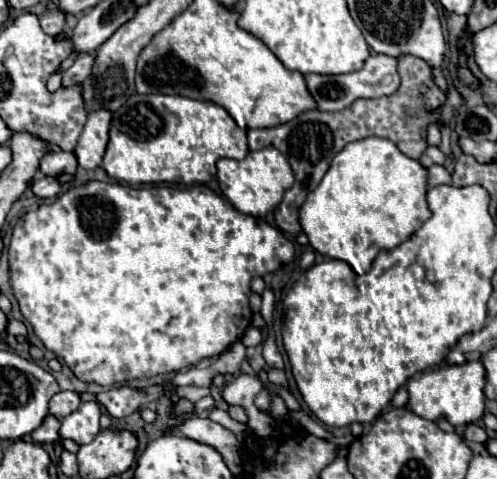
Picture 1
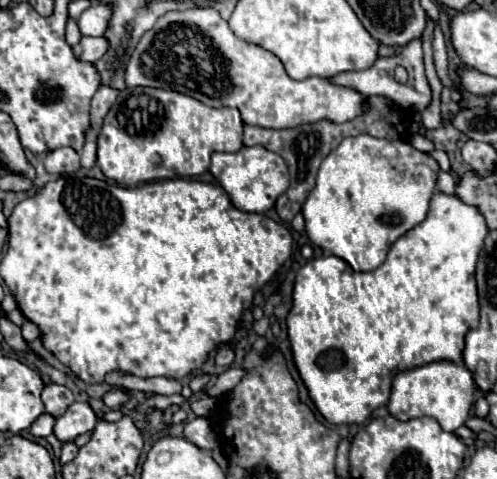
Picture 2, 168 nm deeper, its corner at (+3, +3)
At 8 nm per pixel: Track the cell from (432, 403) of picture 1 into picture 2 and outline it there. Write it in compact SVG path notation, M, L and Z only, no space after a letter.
M440 360L432 362L426 366L418 366L412 370L400 372L394 382L392 382L392 394L388 402L388 410L394 418L398 420L410 420L410 418L420 418L420 416L432 416L438 420L442 430L454 432L460 428L472 408L474 402L474 378L466 366Z

